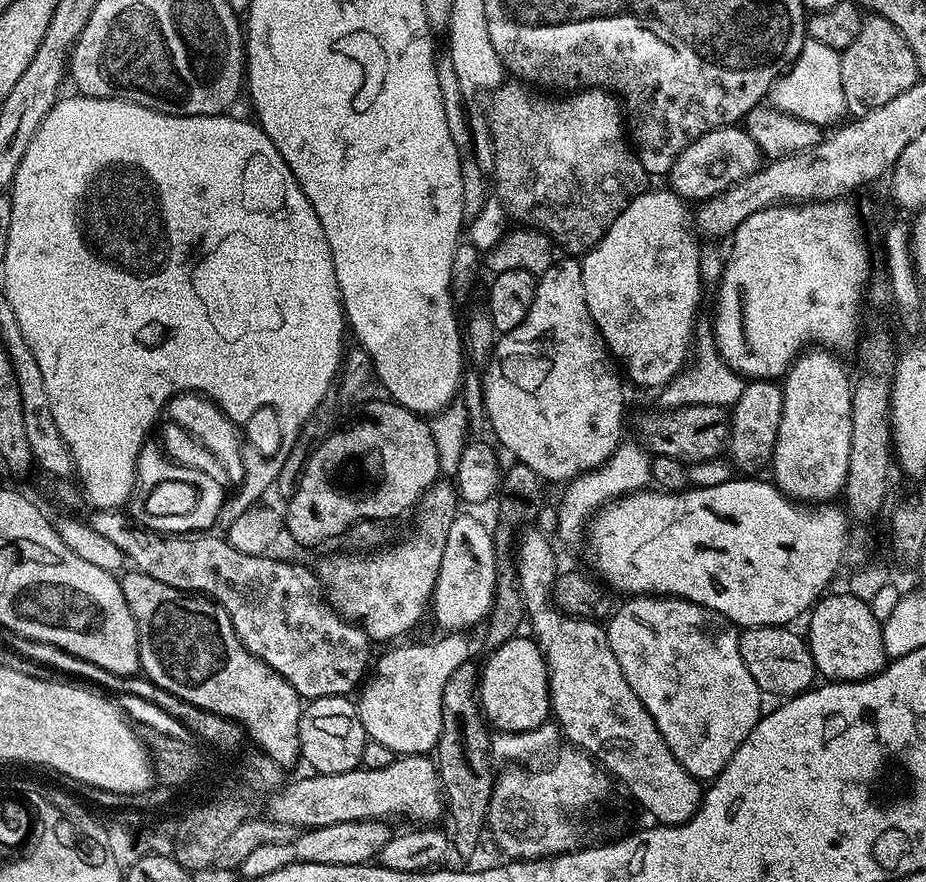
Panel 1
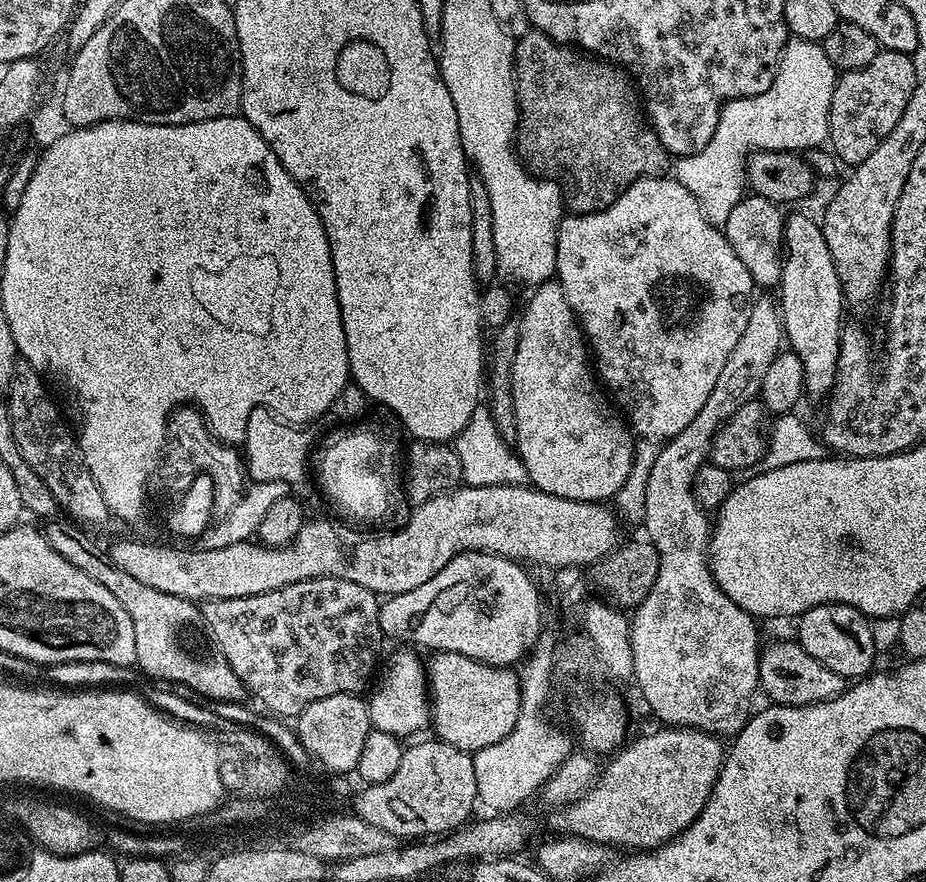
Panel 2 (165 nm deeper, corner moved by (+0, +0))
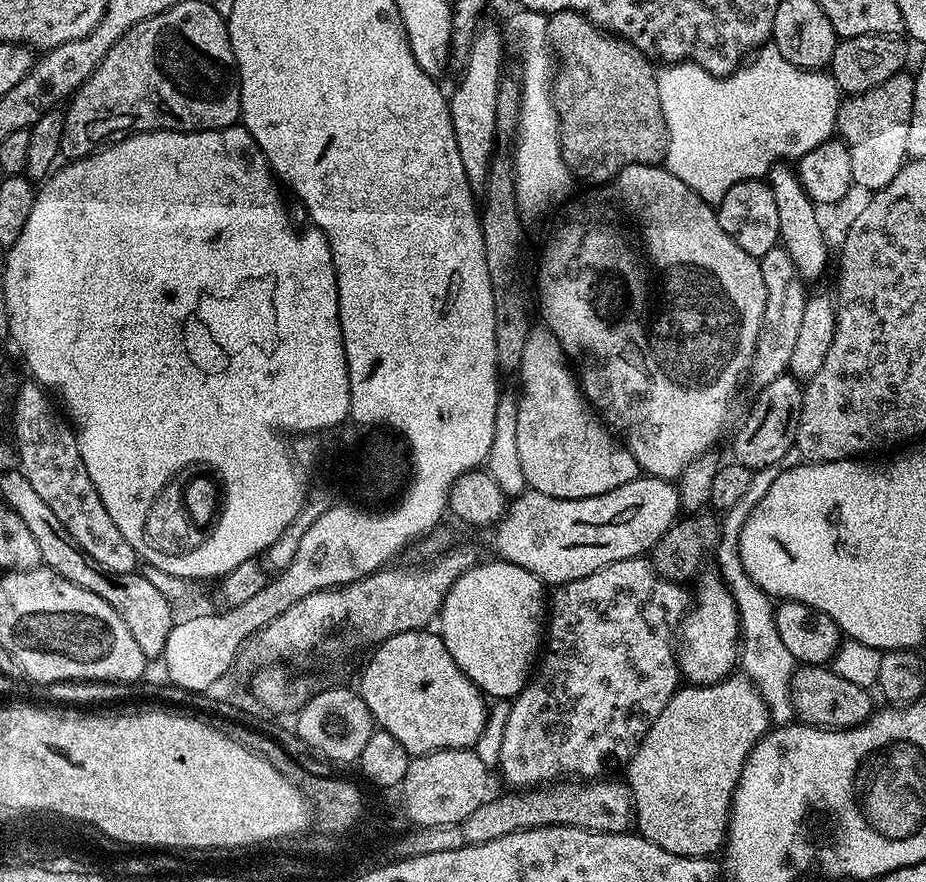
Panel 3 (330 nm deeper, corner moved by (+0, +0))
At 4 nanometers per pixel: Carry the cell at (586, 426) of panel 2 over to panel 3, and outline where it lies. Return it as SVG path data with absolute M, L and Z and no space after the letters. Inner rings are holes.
M533 327L529 337L526 338L518 371L520 377L517 406L518 459L522 464L522 474L525 475L527 487L534 492L550 494L550 498L577 500L594 498L598 494L618 490L618 486L626 486L626 482L635 480L641 475L638 462L634 462L634 454L630 454L630 450L613 435L608 425L588 403L558 338L554 338L548 327L539 327Z

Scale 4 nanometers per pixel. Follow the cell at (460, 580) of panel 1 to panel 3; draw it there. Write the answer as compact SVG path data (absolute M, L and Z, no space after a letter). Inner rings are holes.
M493 561L477 563L458 578L444 599L438 630L455 664L481 692L491 699L510 700L527 684L540 652L546 620L546 588L536 575L517 564Z

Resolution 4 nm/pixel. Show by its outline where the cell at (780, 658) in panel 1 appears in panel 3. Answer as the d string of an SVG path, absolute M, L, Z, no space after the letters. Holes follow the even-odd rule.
M800 664L792 678L792 702L795 719L814 728L853 728L874 711L872 692L854 682L846 682L831 667L823 664Z

